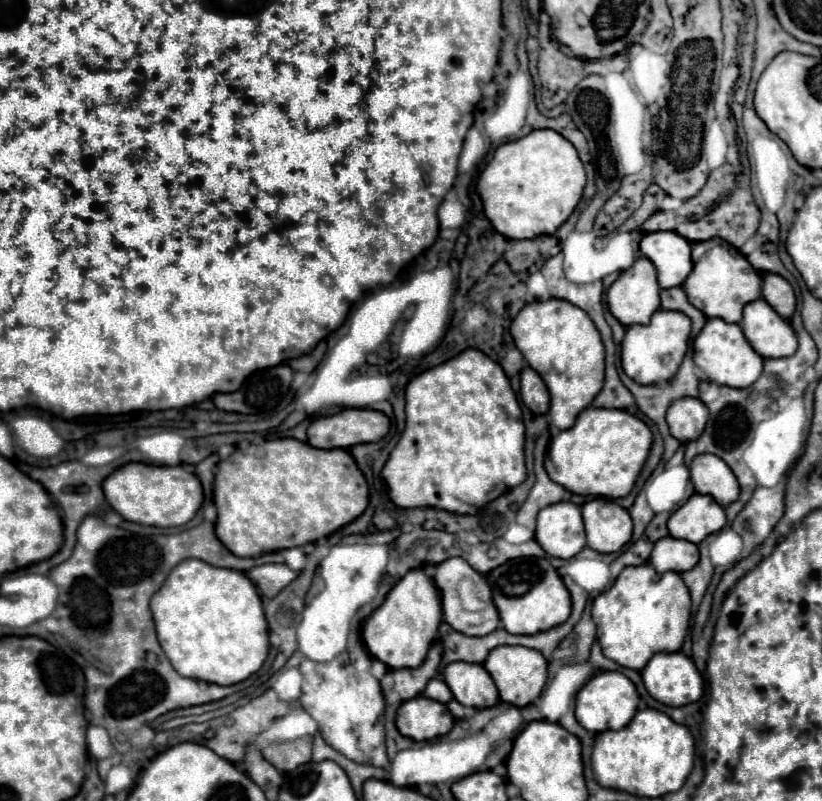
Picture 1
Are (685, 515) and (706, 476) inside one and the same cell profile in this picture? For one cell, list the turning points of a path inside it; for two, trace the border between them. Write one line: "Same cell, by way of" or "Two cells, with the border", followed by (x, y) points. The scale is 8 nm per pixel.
Two cells, with the border (696, 492), (700, 493), (701, 495), (713, 497), (713, 499), (717, 501), (717, 503), (721, 505), (721, 507), (724, 508)

